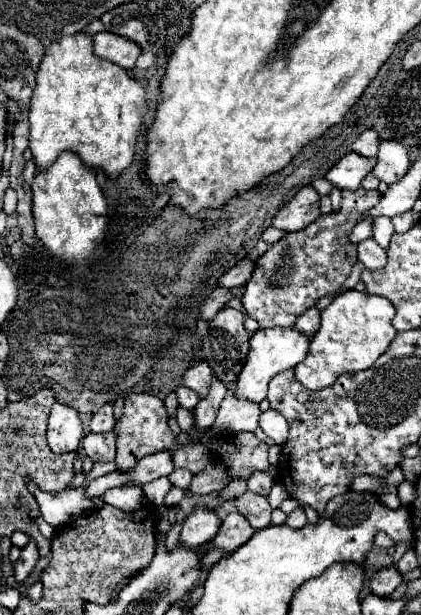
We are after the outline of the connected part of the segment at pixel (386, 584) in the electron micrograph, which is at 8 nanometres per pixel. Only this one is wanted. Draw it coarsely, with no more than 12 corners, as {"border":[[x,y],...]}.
{"border":[[395,567],[377,571],[371,589],[379,597],[389,597],[403,575]]}

